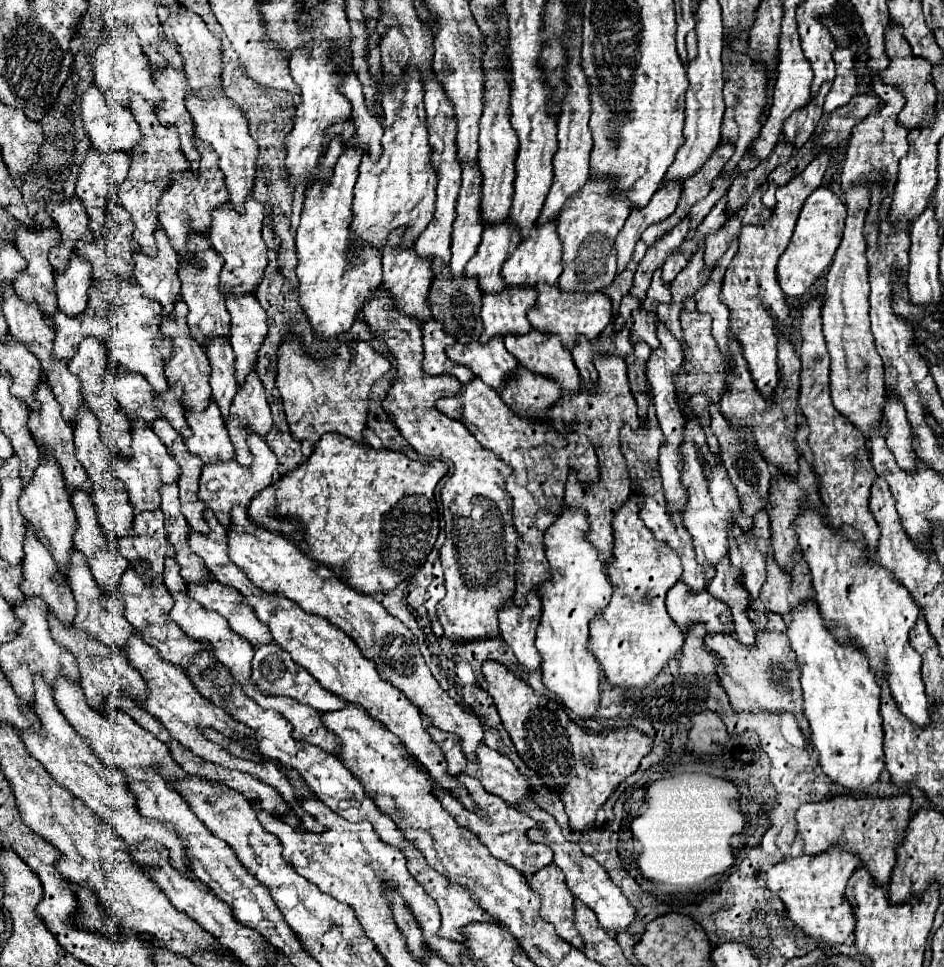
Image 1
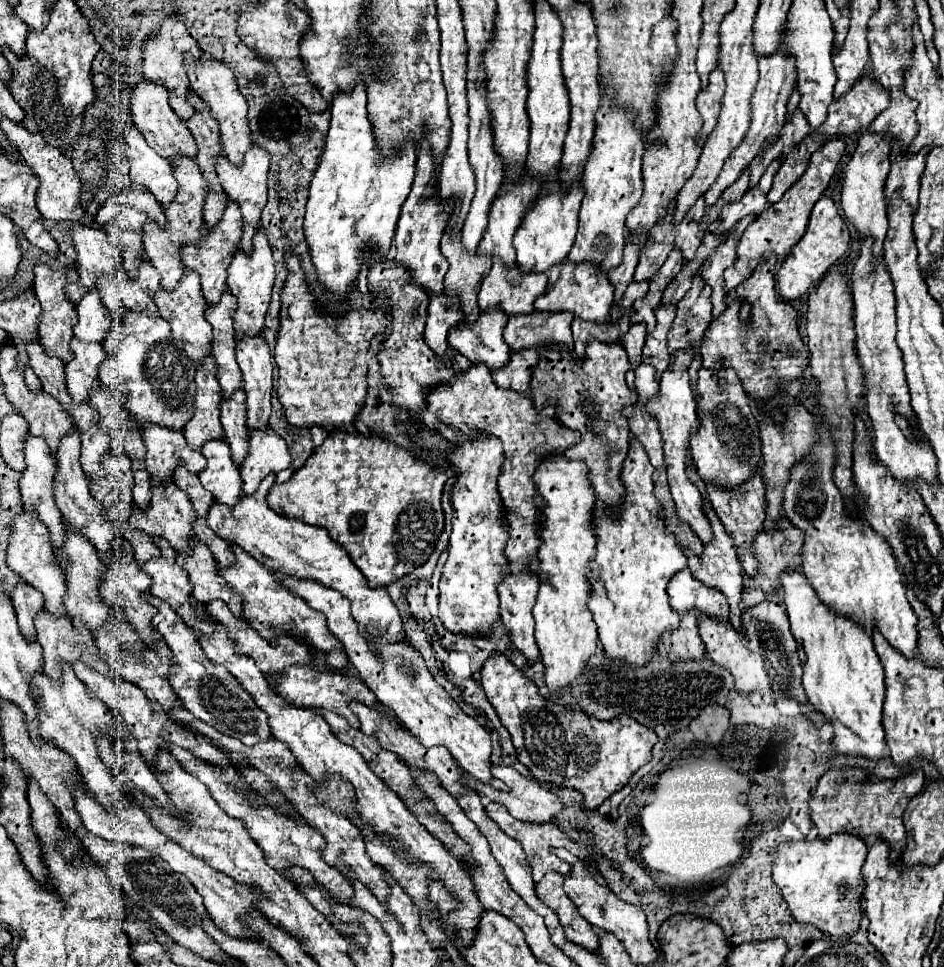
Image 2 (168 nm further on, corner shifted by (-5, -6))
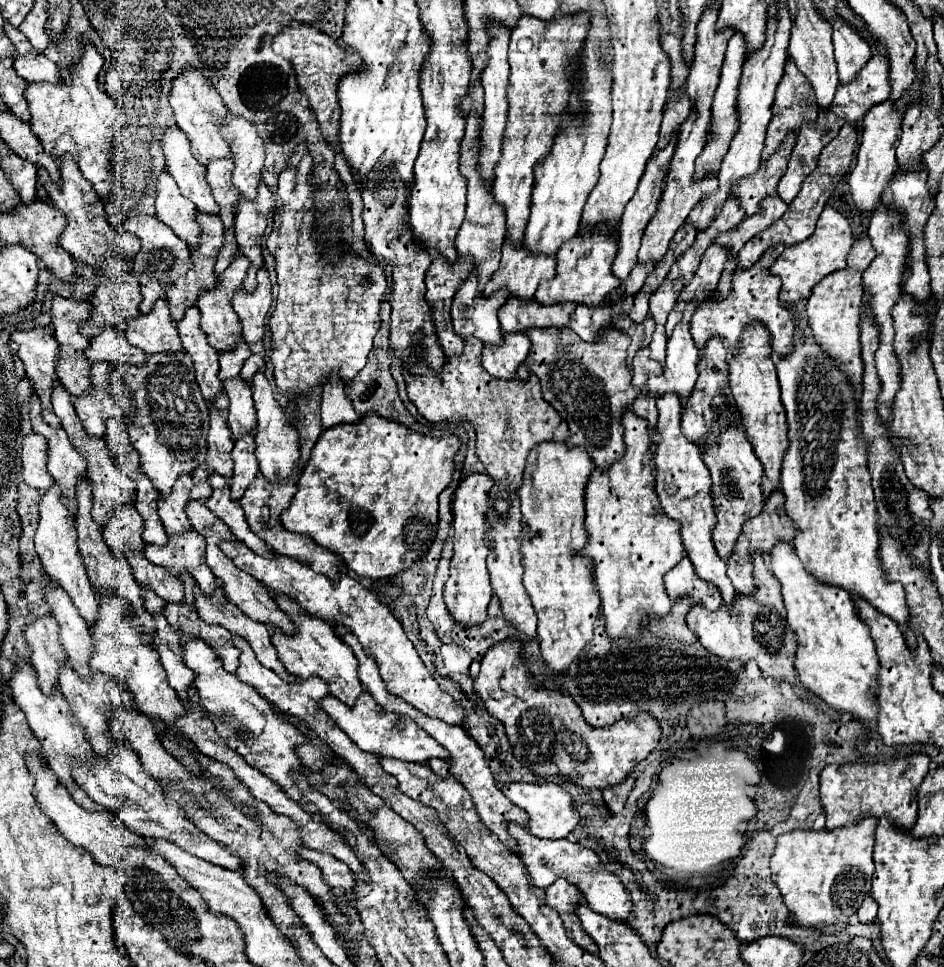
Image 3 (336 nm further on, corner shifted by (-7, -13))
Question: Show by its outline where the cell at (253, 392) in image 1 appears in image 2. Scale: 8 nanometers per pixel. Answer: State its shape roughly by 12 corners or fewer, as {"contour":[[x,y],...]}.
{"contour":[[272,429],[250,435],[240,469],[252,495],[270,473],[290,467],[286,441]]}

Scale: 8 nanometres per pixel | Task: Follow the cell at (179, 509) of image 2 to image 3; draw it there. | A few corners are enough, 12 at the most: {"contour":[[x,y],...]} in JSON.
{"contour":[[194,530],[170,534],[166,546],[146,544],[152,564],[188,570],[200,588],[216,576],[204,560],[206,540]]}

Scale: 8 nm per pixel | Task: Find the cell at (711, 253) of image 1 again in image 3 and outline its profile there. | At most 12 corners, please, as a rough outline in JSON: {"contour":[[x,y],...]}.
{"contour":[[796,136],[764,162],[732,194],[746,216],[760,212],[764,198],[776,194]]}

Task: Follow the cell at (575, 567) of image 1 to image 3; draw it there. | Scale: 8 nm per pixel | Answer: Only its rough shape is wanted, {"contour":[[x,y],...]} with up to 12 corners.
{"contour":[[532,448],[520,488],[524,588],[542,658],[566,672],[600,600],[580,556],[594,464]]}

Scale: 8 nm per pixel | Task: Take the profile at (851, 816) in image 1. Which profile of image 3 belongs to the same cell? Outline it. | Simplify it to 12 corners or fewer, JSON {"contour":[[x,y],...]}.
{"contour":[[928,756],[830,764],[820,772],[826,828],[886,816],[916,824]]}

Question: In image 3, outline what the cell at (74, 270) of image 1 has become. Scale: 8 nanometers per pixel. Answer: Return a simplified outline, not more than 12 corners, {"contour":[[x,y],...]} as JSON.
{"contour":[[106,324],[84,350],[90,362],[136,364],[146,352]]}

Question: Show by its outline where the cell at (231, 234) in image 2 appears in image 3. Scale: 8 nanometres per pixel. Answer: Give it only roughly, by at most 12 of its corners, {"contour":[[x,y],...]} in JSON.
{"contour":[[244,254],[202,290],[200,328],[222,352],[232,348],[242,326],[232,308],[248,270]]}

